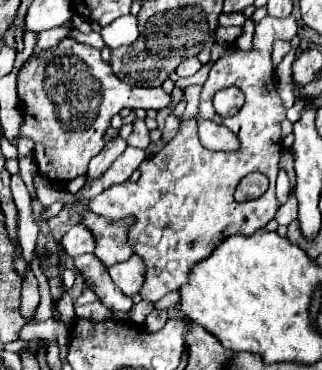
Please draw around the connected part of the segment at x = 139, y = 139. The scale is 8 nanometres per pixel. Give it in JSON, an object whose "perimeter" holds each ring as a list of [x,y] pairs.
{"perimeter":[[[134,119],[132,125],[134,125],[134,131],[128,137],[128,145],[138,147],[138,149],[146,149],[150,145],[150,137],[148,137],[148,129],[146,129],[144,121],[142,119]]]}

